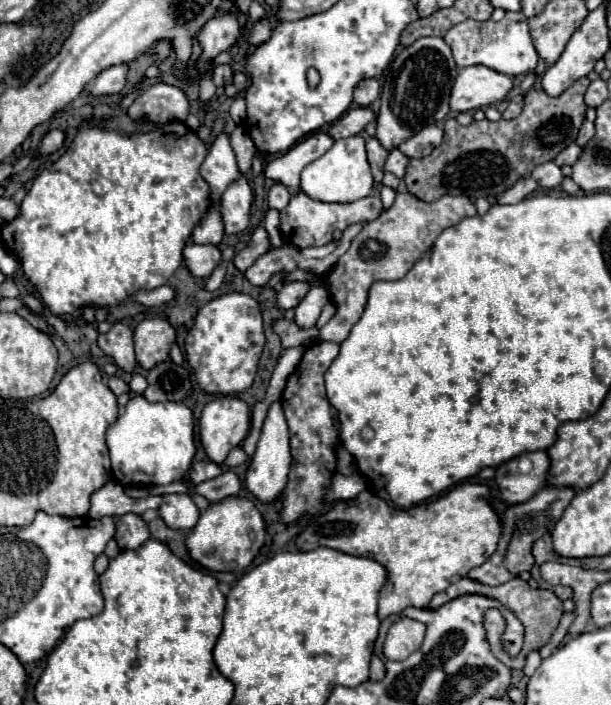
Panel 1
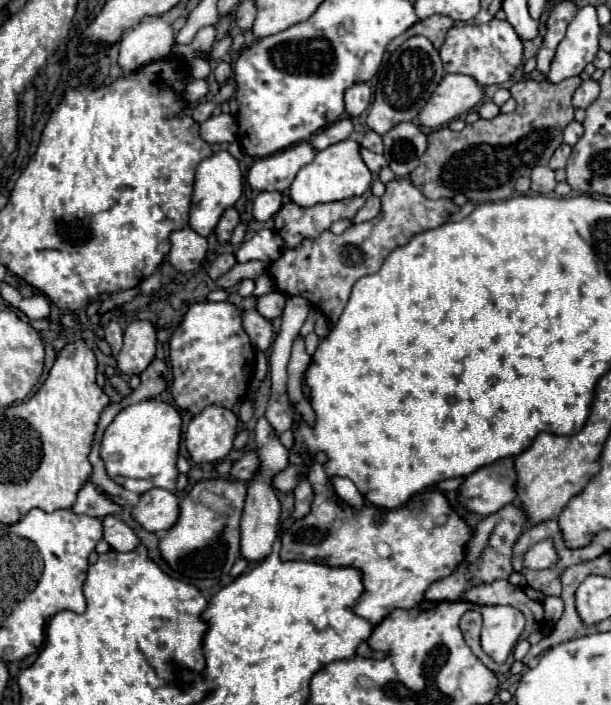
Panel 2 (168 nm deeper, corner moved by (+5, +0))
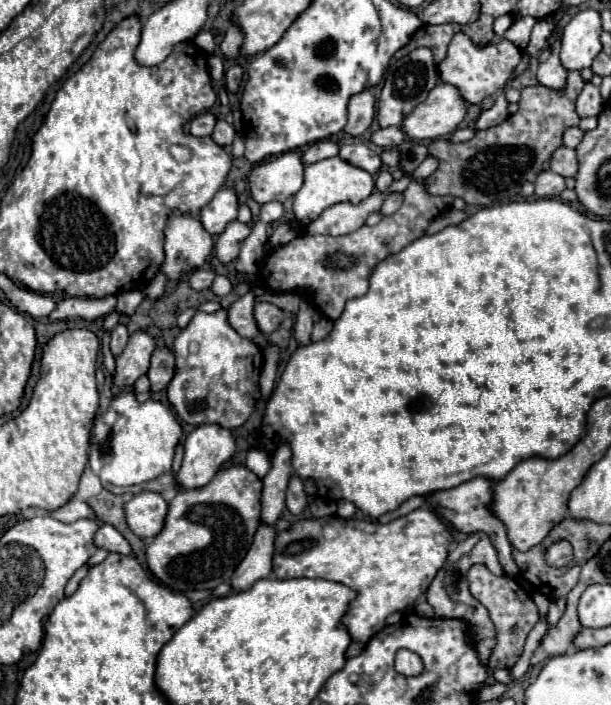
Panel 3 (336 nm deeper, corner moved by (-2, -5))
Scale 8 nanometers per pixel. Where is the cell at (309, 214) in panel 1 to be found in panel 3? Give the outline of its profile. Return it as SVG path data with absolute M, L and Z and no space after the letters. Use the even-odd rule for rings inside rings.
M405 174L403 178L393 181L385 192L377 190L359 204L349 204L349 202L335 204L331 208L327 208L317 220L313 220L305 228L305 232L307 234L331 234L331 236L343 236L343 234L355 232L357 228L361 228L365 224L365 220L371 212L381 208L381 204L385 202L385 198L391 192L403 192L412 179L412 176Z

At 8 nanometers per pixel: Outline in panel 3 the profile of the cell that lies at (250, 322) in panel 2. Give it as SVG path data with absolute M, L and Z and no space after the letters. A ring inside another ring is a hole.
M249 290L245 296L241 296L237 302L233 302L227 308L227 322L243 338L251 338L255 344L265 346L267 340L265 340L265 336L259 332L259 328L255 324L253 306L255 306L255 294L253 294L253 290Z

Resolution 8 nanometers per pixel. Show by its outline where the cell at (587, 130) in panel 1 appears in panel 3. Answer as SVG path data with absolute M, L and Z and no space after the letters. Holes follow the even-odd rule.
M573 126L573 128L567 128L567 130L565 130L565 134L563 134L563 144L565 144L567 148L577 148L577 144L581 142L581 138L583 138L583 130L577 128L577 126Z

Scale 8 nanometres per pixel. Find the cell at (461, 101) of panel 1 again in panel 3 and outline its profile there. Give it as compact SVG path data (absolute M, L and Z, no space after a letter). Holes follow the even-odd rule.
M437 84L431 94L415 106L401 122L401 130L413 140L435 140L451 134L465 116L467 104L455 86Z

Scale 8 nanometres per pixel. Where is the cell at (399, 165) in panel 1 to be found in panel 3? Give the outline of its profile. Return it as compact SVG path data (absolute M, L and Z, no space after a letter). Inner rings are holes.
M345 144L339 150L339 158L343 158L345 162L351 162L357 168L367 170L369 174L377 174L383 166L381 158L377 152L373 152L367 144Z

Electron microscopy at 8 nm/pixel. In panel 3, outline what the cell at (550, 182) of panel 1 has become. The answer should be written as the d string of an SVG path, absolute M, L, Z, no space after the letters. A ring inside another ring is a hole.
M551 170L541 172L535 180L535 194L539 198L557 198L563 190L565 190L565 178Z

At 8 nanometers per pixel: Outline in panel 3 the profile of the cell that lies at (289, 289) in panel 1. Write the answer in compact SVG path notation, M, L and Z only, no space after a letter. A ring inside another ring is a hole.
M259 302L255 306L255 322L257 322L261 334L269 336L273 330L277 330L281 320L283 320L283 310L279 310L275 304Z

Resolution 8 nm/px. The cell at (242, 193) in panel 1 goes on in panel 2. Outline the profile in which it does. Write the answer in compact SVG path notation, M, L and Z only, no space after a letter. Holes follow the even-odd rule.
M236 207L226 209L224 215L220 217L218 225L216 225L216 235L218 235L218 239L220 239L222 243L226 243L226 241L230 239L232 231L238 227L238 223L240 223L240 213L238 213L238 209L236 209Z

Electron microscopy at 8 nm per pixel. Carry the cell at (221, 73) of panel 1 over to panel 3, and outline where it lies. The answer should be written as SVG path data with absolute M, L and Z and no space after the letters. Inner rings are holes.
M239 64L231 66L231 68L225 72L225 84L227 84L227 88L229 88L231 92L235 92L235 90L239 88L241 80L243 80L243 68L241 68Z

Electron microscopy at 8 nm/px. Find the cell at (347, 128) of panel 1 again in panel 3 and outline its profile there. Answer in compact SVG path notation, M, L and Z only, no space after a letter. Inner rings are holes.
M323 140L323 142L311 144L301 158L303 158L303 164L309 166L313 162L319 162L319 160L325 160L325 158L331 158L331 156L337 156L337 152L339 152L339 144L337 142Z

